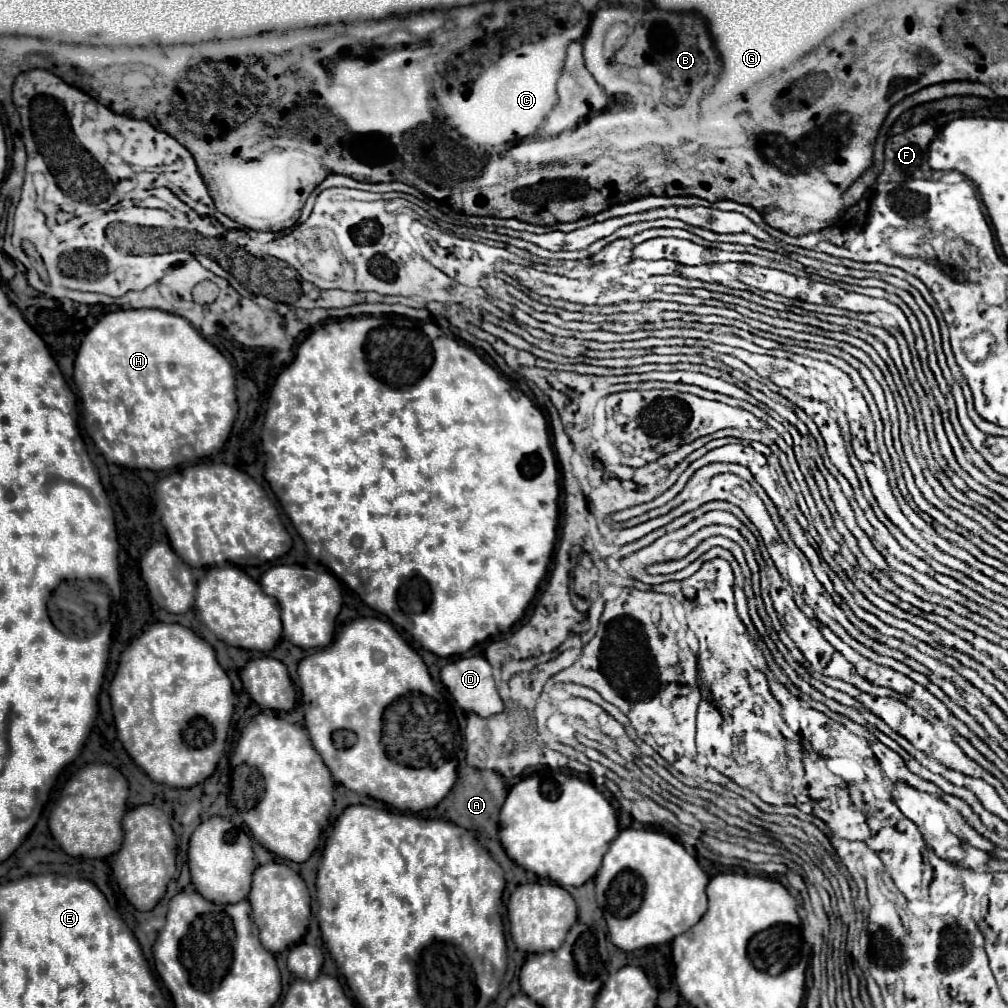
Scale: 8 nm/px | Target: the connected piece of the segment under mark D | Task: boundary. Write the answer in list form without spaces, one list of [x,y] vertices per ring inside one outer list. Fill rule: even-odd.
[[[462,657],[440,671],[442,683],[458,707],[480,717],[502,713],[502,699],[492,679],[492,667],[484,657]]]

